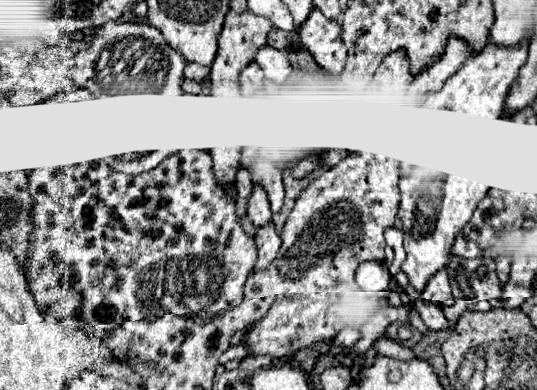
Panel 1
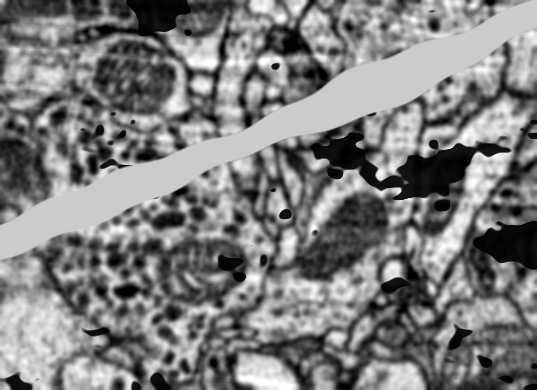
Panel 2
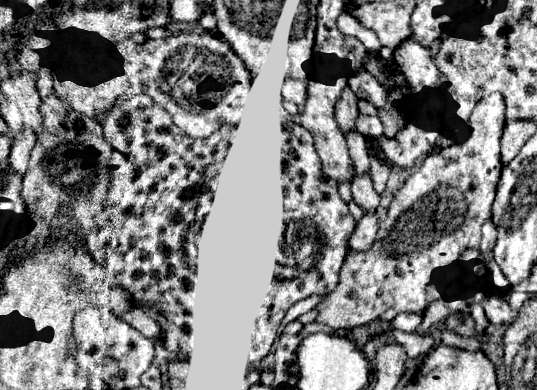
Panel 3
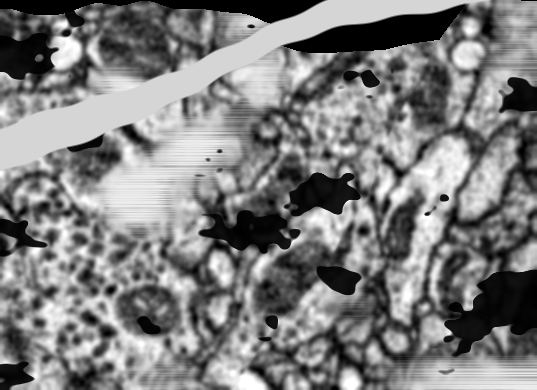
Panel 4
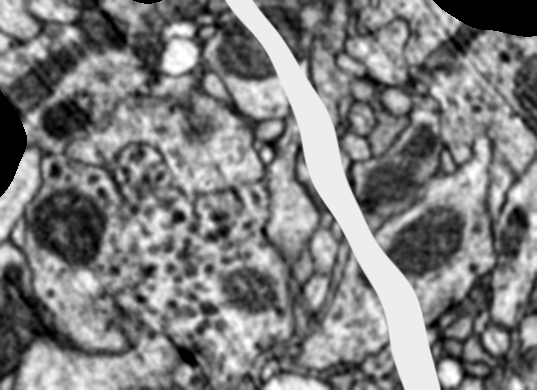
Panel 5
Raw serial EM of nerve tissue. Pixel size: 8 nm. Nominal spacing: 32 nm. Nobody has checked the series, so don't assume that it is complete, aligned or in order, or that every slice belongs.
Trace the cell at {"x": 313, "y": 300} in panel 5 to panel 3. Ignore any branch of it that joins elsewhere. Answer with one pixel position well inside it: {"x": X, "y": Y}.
{"x": 367, "y": 228}

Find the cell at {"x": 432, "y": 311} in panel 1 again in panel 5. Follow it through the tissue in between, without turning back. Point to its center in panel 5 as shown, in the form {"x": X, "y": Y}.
{"x": 495, "y": 341}

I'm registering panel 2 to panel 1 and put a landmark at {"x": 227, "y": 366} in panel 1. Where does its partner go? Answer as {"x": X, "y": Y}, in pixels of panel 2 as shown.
{"x": 211, "y": 345}

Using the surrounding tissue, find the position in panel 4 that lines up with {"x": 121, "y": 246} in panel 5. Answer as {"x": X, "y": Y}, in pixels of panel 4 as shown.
{"x": 23, "y": 268}

